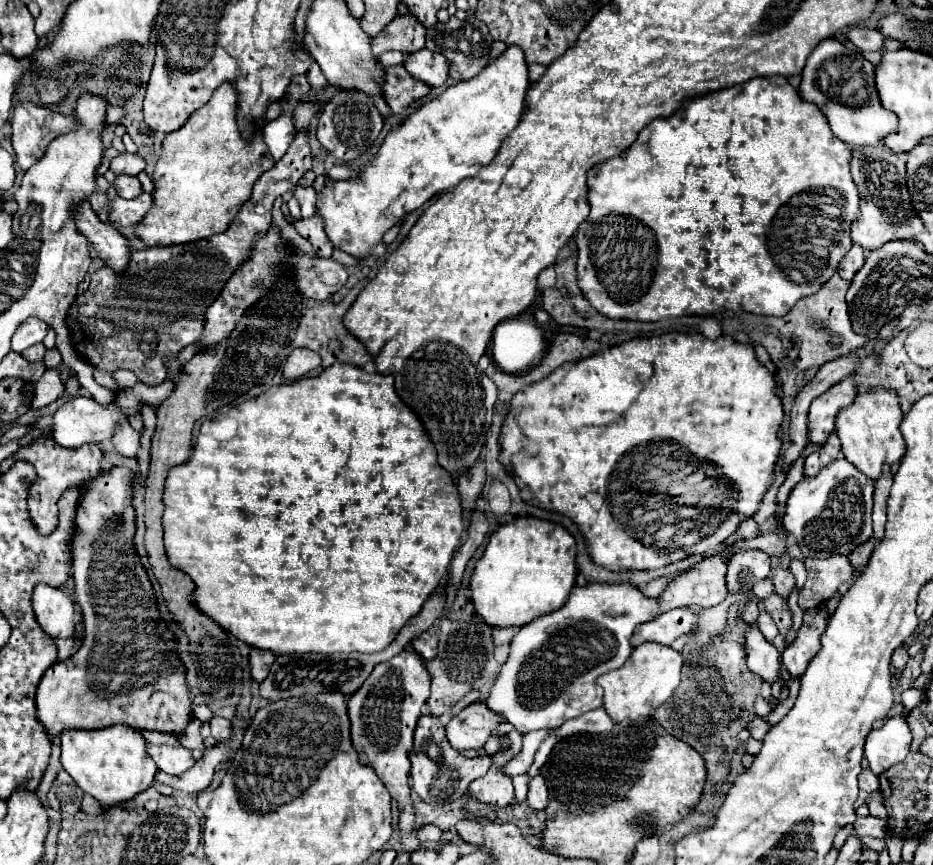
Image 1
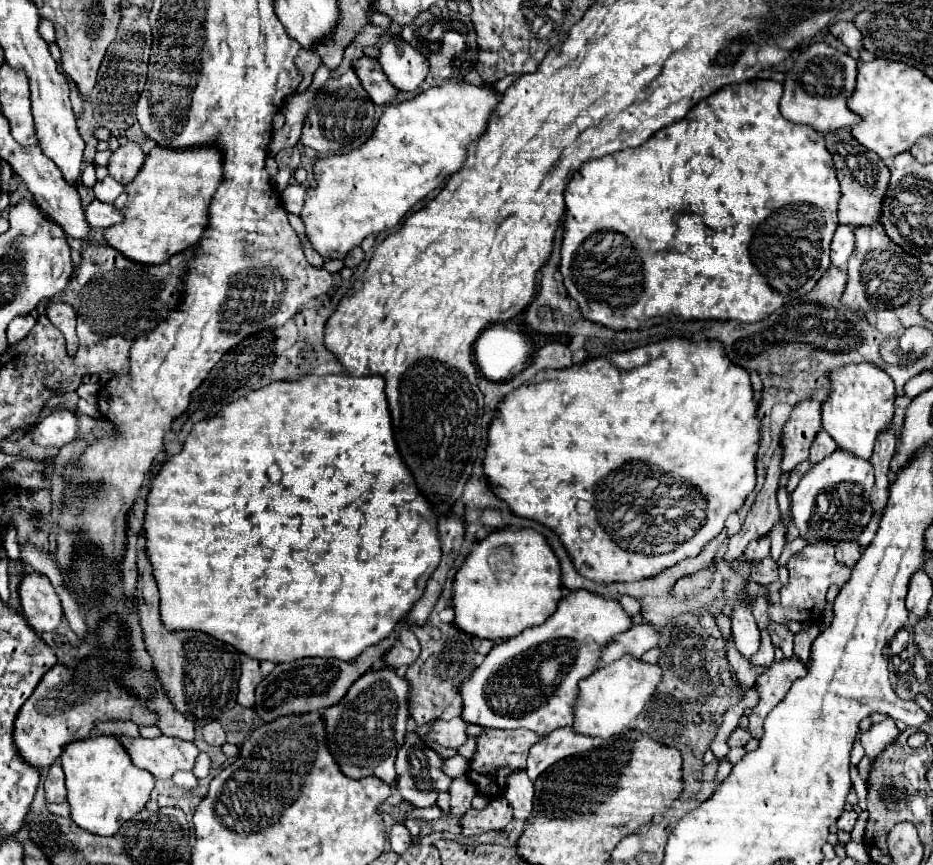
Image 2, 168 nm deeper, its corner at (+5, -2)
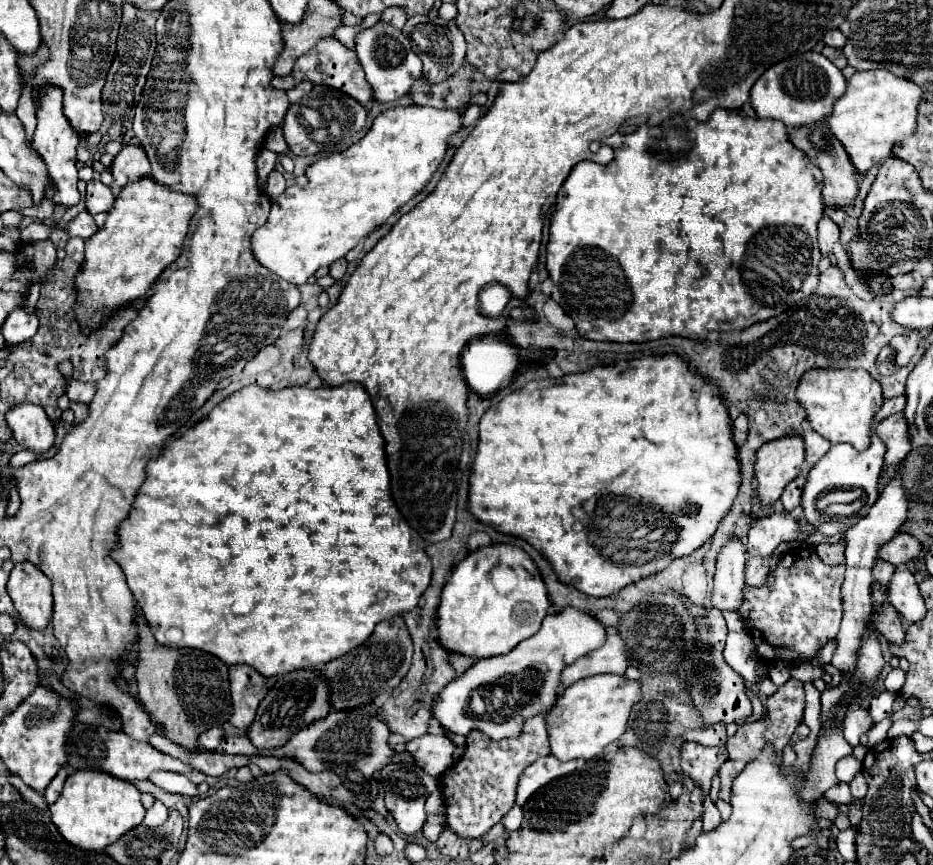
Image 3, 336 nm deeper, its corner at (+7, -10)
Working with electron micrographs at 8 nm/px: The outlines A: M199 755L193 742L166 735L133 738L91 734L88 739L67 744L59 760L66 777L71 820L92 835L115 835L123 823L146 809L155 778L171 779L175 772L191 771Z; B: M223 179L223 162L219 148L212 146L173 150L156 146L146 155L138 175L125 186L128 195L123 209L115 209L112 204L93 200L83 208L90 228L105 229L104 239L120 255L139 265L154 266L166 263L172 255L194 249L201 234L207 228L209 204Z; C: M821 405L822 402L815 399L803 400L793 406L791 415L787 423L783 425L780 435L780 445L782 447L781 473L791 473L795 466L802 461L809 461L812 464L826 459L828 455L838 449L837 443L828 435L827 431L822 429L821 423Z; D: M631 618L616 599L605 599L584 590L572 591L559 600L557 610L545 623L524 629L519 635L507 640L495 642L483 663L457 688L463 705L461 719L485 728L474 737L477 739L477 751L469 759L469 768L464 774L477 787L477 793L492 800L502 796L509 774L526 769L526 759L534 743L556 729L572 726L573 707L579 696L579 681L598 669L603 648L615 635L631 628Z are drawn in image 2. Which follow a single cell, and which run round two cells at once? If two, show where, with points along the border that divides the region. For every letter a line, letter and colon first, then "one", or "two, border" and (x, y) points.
A: two, border (116, 736), (115, 738), (125, 749), (130, 760), (138, 768), (145, 769), (154, 778)
B: two, border (120, 209), (122, 219), (105, 229)
C: two, border (821, 429), (816, 433), (810, 444), (808, 459)
D: two, border (485, 728), (516, 729), (522, 727), (542, 735)

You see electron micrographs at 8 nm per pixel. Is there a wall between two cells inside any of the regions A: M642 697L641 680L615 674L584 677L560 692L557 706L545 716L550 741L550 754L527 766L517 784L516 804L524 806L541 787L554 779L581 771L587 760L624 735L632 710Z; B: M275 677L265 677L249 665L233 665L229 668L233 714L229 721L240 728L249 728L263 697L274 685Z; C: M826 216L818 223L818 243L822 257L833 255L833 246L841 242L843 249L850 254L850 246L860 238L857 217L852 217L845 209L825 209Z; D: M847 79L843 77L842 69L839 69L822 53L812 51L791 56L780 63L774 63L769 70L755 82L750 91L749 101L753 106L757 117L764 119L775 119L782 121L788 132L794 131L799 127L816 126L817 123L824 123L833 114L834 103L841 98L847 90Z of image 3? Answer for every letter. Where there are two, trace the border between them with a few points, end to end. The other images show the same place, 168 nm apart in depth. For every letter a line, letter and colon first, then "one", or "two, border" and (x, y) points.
A: two, border (550, 754), (554, 754), (561, 760), (577, 757), (582, 757), (586, 760)
B: one
C: two, border (826, 215), (838, 227), (840, 240)
D: one

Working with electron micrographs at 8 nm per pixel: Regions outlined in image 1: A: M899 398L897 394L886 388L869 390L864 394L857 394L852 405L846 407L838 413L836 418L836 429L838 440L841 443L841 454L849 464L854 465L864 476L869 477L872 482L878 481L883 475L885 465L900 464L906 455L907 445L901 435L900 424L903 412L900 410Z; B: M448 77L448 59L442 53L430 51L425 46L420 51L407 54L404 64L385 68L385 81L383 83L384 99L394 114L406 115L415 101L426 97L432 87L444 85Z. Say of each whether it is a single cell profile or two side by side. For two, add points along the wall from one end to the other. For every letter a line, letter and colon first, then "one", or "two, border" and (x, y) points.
A: one
B: two, border (404, 64), (403, 66), (416, 79), (432, 86)

